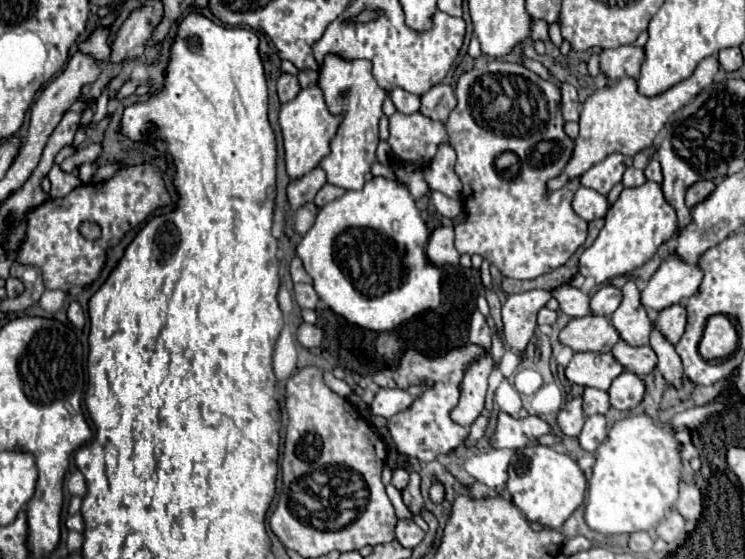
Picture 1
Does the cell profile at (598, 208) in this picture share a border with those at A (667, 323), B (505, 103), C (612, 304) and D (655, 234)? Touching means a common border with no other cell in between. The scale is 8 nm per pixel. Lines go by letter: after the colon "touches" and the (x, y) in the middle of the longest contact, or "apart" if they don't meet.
A: apart
B: touches (574, 210)
C: apart
D: touches (606, 210)

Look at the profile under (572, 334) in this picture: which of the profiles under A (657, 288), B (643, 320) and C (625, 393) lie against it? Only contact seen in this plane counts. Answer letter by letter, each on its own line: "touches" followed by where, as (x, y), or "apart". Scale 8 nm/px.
A: apart
B: touches (614, 327)
C: apart

